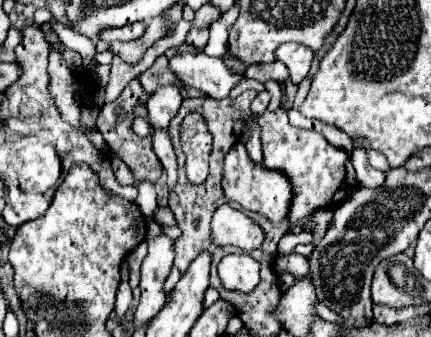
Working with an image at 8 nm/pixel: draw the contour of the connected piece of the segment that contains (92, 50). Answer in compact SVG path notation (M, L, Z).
M53 18L50 21L50 25L56 25L52 29L56 29L56 34L68 48L72 48L82 56L83 63L85 65L95 65L94 59L97 50L92 42L86 38L71 30L69 27L65 27L65 24Z

